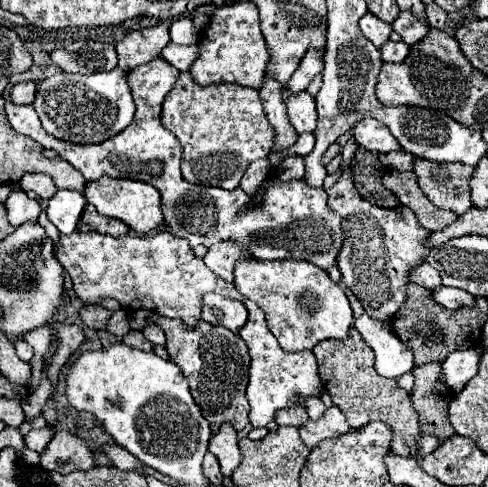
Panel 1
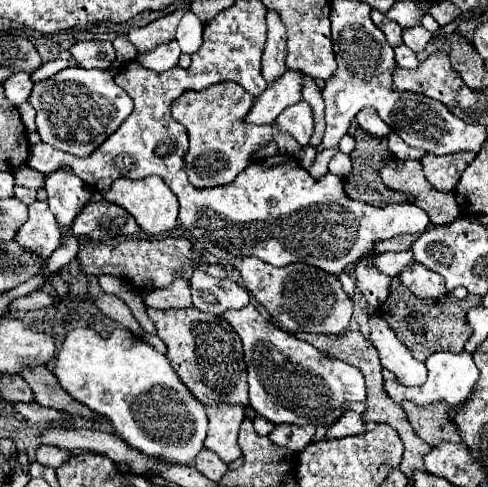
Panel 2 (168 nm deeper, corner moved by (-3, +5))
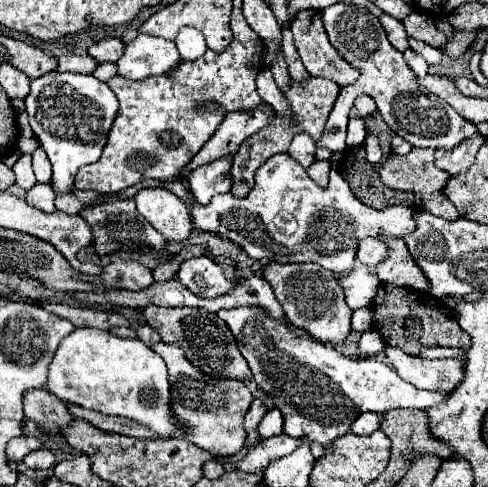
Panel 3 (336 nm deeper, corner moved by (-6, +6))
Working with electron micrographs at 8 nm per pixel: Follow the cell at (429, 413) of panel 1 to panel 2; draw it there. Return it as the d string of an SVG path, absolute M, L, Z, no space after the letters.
M407 401L407 403L401 403L401 407L403 407L409 423L413 425L415 433L431 447L437 447L439 443L445 443L445 441L449 441L449 443L461 441L459 429L447 417L449 405L431 403L427 407L417 407L415 403Z

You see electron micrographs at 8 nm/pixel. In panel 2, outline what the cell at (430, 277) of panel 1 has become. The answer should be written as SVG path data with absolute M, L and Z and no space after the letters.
M385 251L385 253L373 253L371 255L371 267L375 267L377 271L395 277L399 275L405 267L409 267L413 263L413 253L411 251Z

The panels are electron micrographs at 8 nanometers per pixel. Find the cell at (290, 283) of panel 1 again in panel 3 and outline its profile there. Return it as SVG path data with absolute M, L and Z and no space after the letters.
M270 262L262 270L262 278L272 286L276 300L282 304L286 318L304 330L308 330L320 342L342 344L350 332L352 310L346 304L344 290L332 272L318 264L278 264Z

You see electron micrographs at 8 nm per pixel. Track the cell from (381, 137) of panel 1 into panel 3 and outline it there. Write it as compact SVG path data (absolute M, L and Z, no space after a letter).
M370 96L358 98L358 100L354 102L354 106L356 106L356 110L358 110L358 114L360 114L362 118L366 118L366 116L370 116L370 114L376 112L376 104L374 104L374 100L372 100Z

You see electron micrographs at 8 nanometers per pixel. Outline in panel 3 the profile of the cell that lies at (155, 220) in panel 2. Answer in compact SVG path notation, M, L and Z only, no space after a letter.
M142 188L134 196L138 212L166 238L182 242L190 236L192 220L186 204L166 188Z

